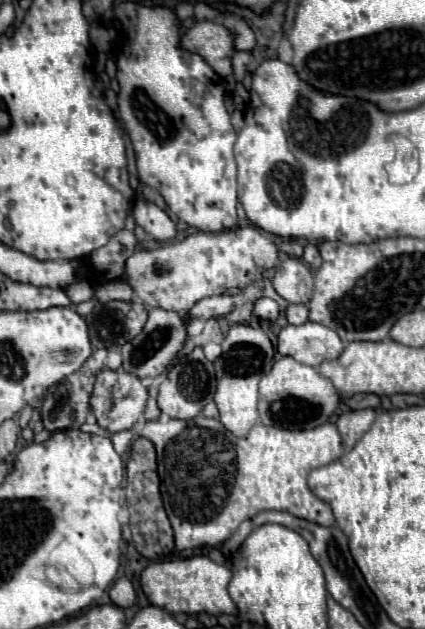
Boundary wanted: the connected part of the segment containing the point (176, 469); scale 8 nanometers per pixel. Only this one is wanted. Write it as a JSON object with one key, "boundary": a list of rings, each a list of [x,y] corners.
{"boundary":[[[198,415],[188,421],[180,421],[180,419],[148,421],[144,423],[140,435],[150,439],[156,447],[160,493],[162,493],[164,509],[174,529],[178,551],[194,549],[200,545],[210,545],[210,547],[222,545],[226,539],[230,539],[236,533],[238,525],[244,519],[252,519],[260,509],[288,511],[300,519],[324,527],[334,525],[332,509],[324,501],[320,501],[306,485],[306,477],[312,469],[336,461],[344,451],[342,439],[334,423],[324,423],[322,427],[314,427],[306,431],[288,431],[288,429],[282,431],[276,427],[266,427],[261,422],[254,425],[246,437],[236,437],[228,429],[224,429],[218,419],[208,419]]]}

